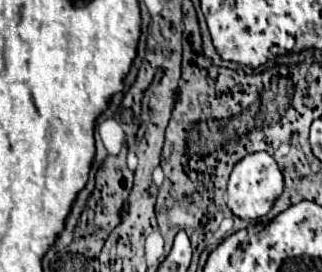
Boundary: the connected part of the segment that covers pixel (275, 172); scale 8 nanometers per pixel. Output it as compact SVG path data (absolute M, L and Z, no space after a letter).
M258 151L242 157L234 165L228 181L226 205L240 219L258 219L270 211L270 207L274 205L274 201L280 197L282 191L284 191L284 179L278 163L266 151Z

